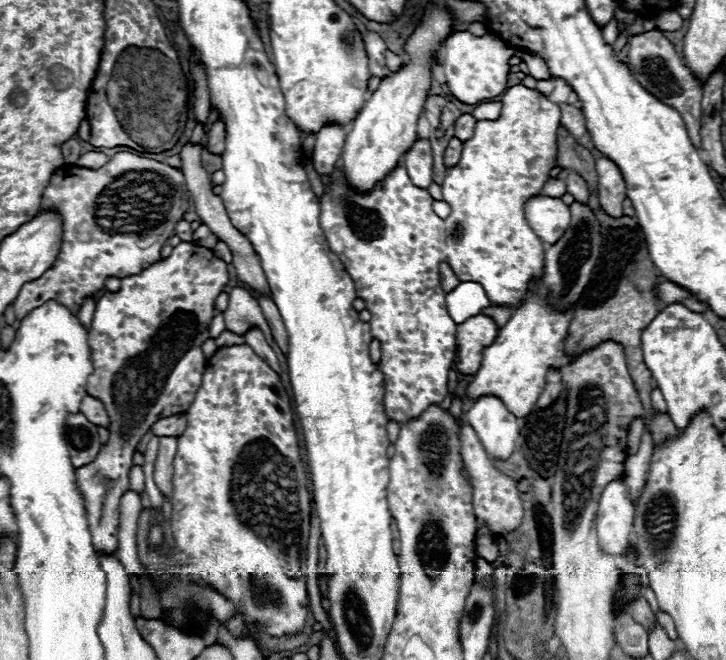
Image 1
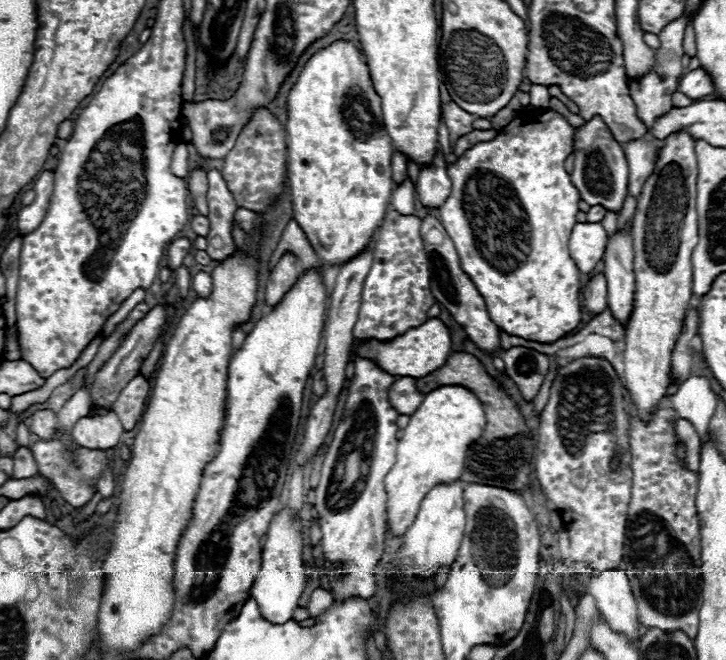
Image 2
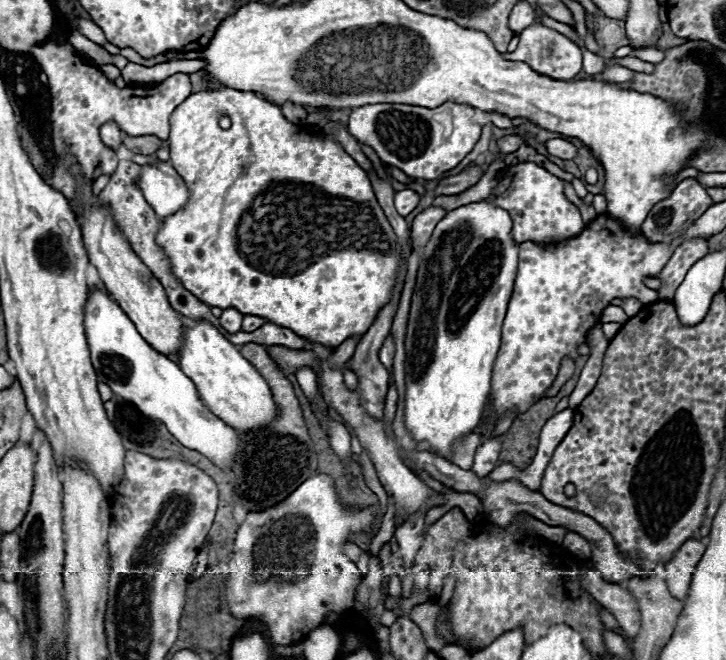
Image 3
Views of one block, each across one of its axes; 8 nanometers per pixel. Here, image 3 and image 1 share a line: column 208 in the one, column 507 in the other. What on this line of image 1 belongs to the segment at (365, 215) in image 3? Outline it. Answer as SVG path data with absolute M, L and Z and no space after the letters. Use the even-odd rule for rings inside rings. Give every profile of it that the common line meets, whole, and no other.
M522 84L518 86L512 86L508 88L504 94L502 94L502 116L498 120L478 120L476 122L476 128L474 128L474 134L470 140L464 142L464 148L462 148L462 158L460 162L454 166L454 168L448 168L446 172L446 178L442 182L442 194L444 194L444 202L450 204L452 212L450 216L444 220L444 228L446 228L446 256L448 256L448 264L452 266L452 270L456 272L458 280L460 282L478 282L480 286L484 286L486 290L486 296L494 302L494 304L500 304L500 306L520 306L524 296L528 294L530 290L530 282L532 280L540 280L542 274L544 274L544 246L542 246L542 240L536 236L536 232L532 232L528 220L526 220L526 214L524 214L524 204L528 198L532 196L540 196L542 194L542 188L544 184L552 178L550 176L550 170L556 166L556 156L558 156L558 144L556 144L556 130L560 126L560 106L556 102L552 102L548 96L544 96L542 92L538 90L532 90L532 88L526 88Z

